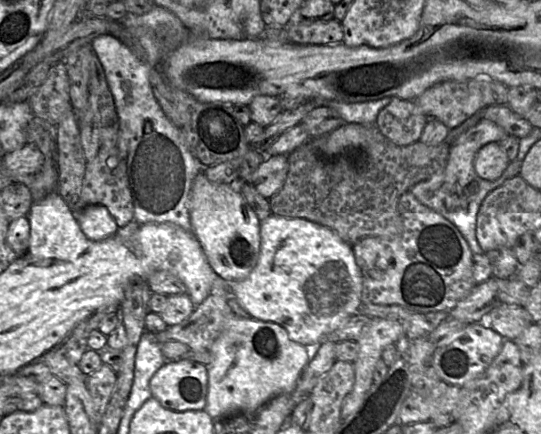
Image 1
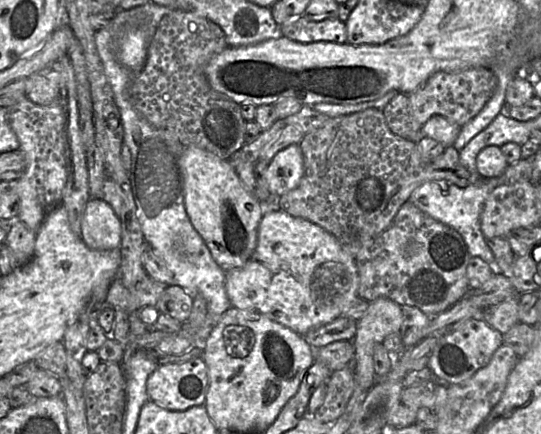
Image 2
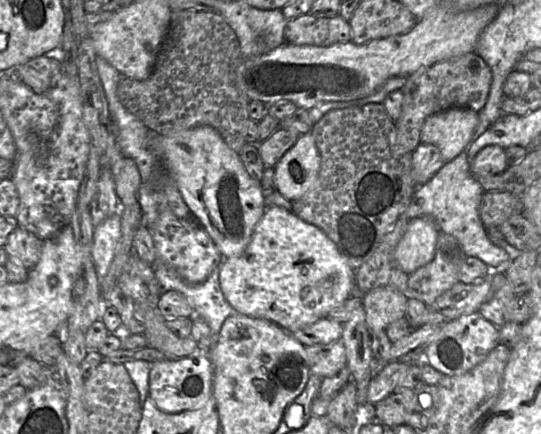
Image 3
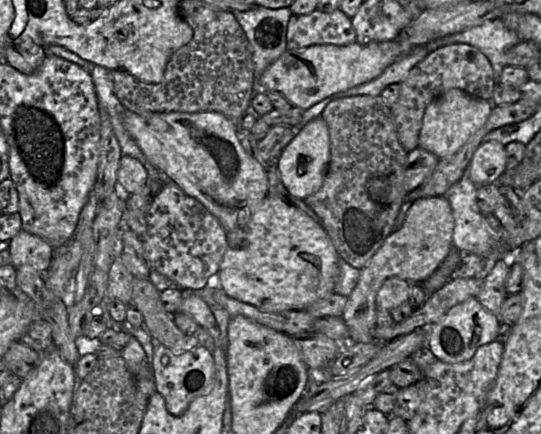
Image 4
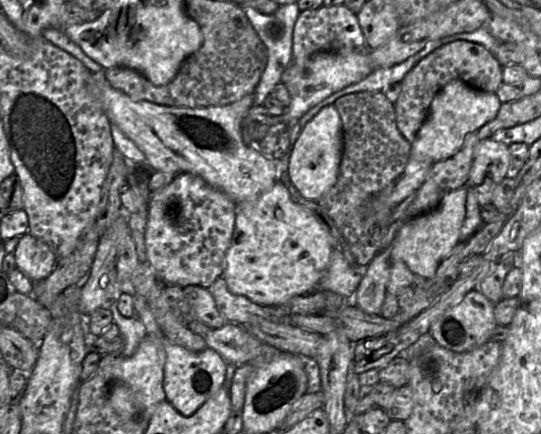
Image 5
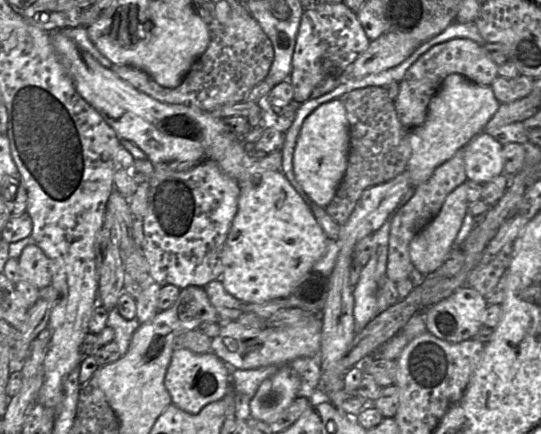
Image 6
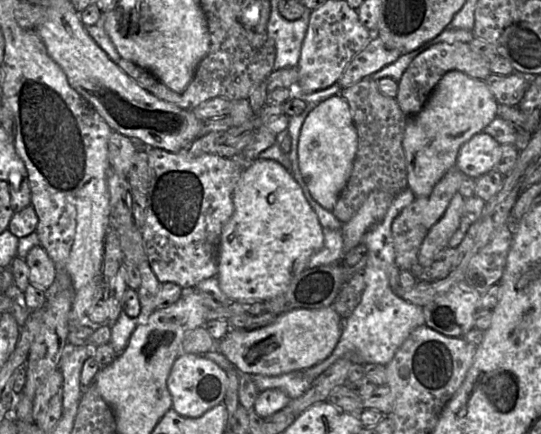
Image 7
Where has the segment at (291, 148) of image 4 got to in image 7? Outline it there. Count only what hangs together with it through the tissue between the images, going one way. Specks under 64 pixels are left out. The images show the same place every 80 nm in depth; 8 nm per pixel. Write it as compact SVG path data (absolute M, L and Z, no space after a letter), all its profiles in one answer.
M340 95L316 105L306 117L298 139L298 166L314 200L332 211L353 168L358 135L347 101Z

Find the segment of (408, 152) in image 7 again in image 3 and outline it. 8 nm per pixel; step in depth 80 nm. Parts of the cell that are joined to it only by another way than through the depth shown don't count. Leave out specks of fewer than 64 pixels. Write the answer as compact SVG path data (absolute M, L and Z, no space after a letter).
M451 108L433 114L422 126L420 143L436 146L448 163L471 145L478 121L478 112L464 108Z

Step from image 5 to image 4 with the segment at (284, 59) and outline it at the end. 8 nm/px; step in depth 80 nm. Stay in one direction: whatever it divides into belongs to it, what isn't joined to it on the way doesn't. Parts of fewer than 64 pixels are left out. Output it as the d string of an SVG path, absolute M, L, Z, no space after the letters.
M258 7L231 11L249 41L254 64L253 96L262 92L259 79L266 68L288 50L287 30L293 16L290 7Z

